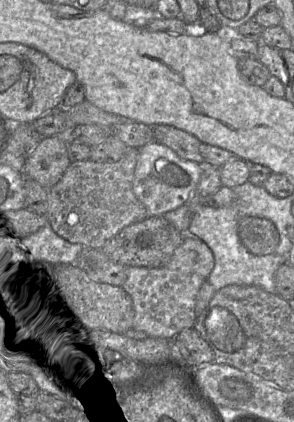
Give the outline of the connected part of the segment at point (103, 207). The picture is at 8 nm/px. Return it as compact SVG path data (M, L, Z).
M129 149L117 162L94 162L90 159L71 162L61 179L48 189L45 216L52 230L72 244L101 249L104 243L124 227L143 221L148 214L132 189L133 175L138 158L138 149Z

